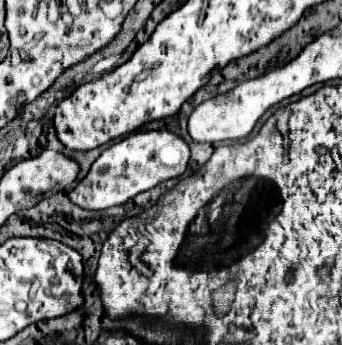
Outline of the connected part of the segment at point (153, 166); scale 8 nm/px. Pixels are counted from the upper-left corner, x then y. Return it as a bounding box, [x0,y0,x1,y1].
[70,129,190,211]

